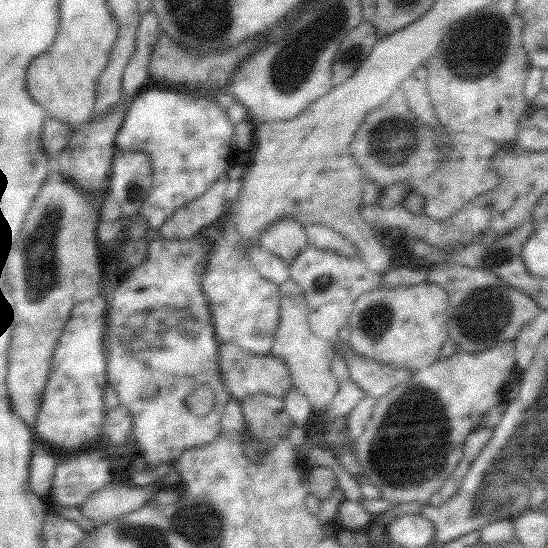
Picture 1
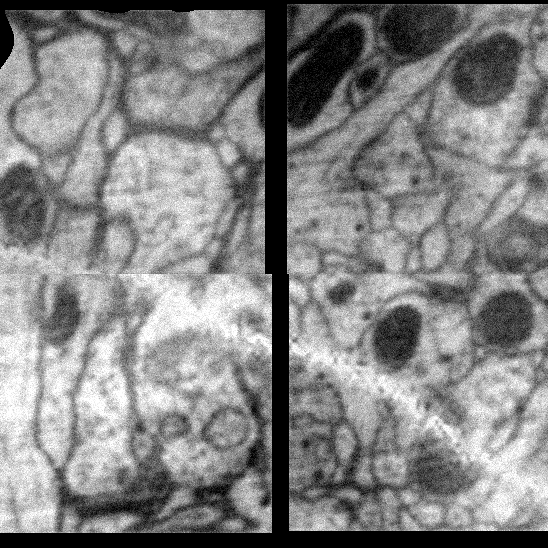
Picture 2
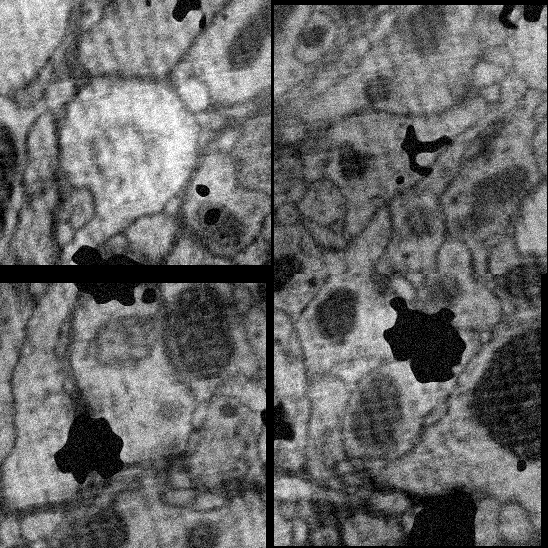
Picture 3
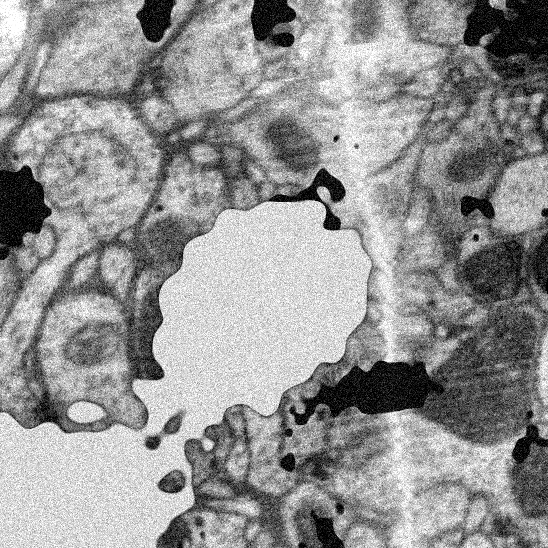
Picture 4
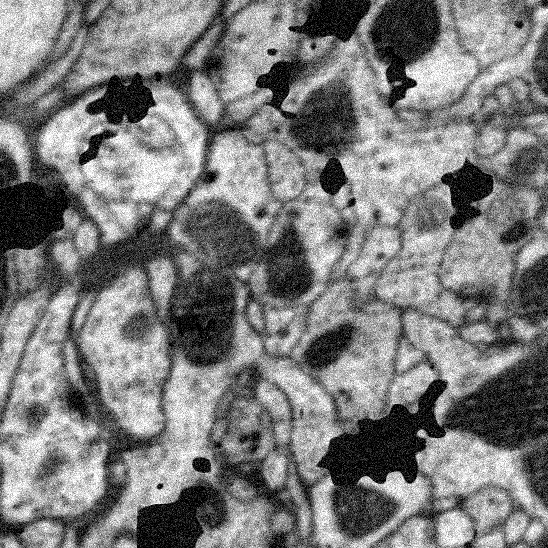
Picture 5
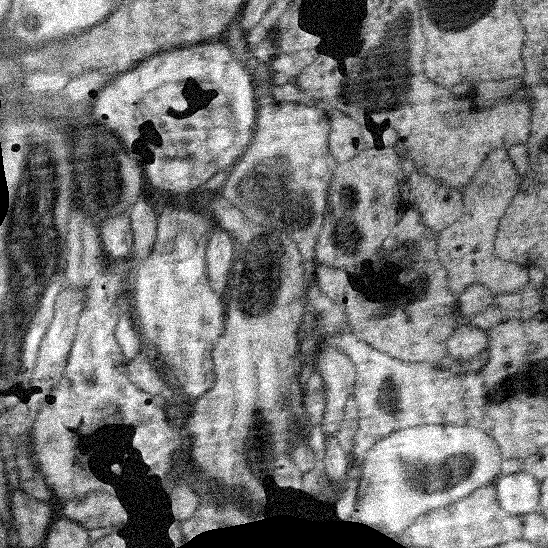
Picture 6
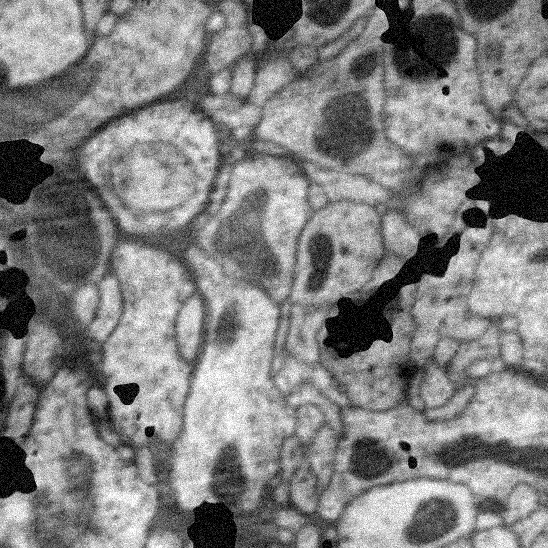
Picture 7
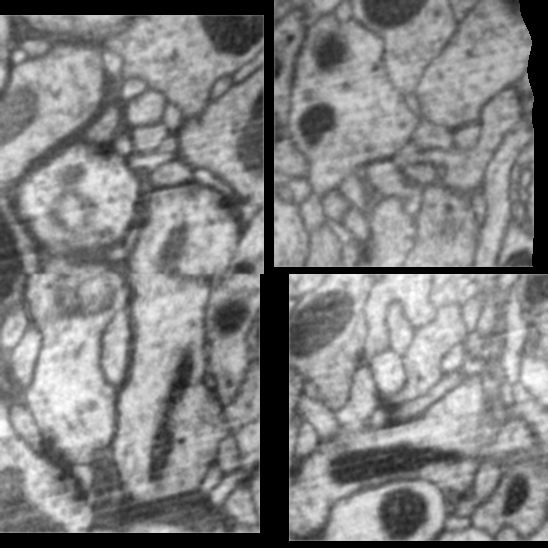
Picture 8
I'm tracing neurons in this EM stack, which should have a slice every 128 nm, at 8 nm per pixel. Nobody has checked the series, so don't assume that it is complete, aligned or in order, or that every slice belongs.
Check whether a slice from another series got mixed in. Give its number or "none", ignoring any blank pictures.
none

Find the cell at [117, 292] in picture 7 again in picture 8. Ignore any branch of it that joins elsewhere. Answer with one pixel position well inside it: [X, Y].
[24, 356]

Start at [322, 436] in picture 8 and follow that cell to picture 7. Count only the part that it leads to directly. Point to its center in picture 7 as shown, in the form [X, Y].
[293, 374]

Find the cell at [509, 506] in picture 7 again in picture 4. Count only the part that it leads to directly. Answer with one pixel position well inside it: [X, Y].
[444, 506]

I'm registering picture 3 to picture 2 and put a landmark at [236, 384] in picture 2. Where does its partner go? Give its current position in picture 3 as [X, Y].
[176, 366]

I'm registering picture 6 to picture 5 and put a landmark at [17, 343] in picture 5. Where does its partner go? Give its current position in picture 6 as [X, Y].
[72, 309]

